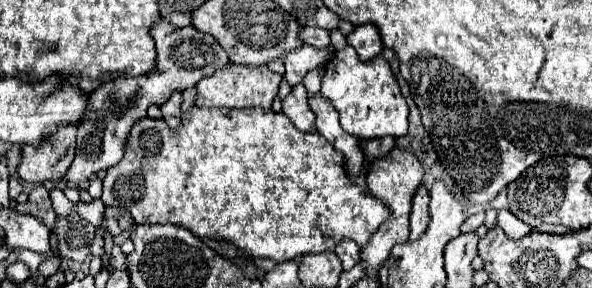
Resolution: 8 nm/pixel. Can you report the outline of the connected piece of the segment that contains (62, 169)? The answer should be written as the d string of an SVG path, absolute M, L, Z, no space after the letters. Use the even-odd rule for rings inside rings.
M61 129L55 133L47 145L31 149L31 145L21 147L21 163L17 173L23 181L43 183L47 179L61 179L67 173L75 155L75 133L77 129ZM67 157L67 161L63 161Z

